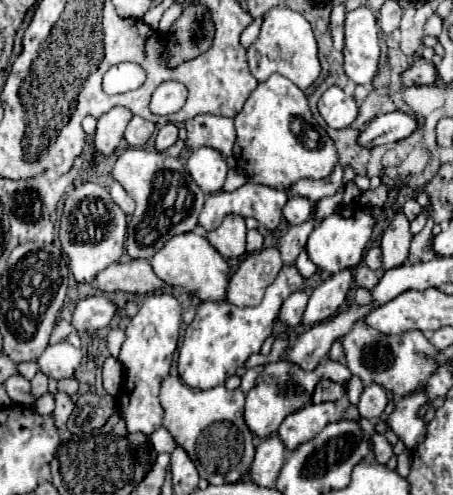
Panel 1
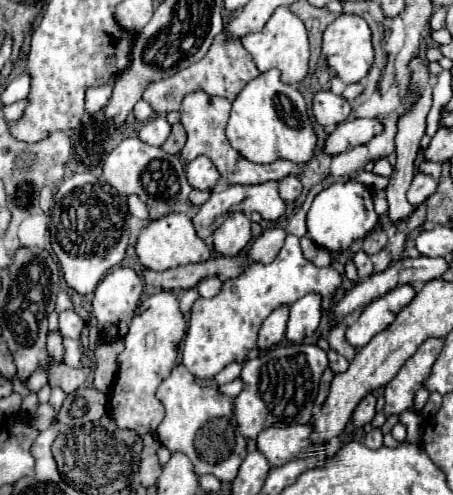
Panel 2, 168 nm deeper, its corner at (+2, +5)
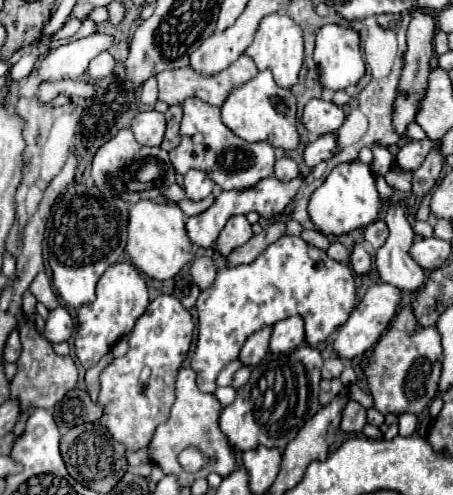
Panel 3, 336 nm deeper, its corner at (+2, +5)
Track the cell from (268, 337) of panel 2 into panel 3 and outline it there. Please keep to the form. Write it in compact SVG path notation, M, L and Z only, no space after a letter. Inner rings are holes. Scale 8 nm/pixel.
M264 327L260 331L256 331L254 335L248 337L248 341L244 343L238 359L246 365L246 367L254 367L256 363L262 361L262 357L268 353L268 339L270 339L272 327Z

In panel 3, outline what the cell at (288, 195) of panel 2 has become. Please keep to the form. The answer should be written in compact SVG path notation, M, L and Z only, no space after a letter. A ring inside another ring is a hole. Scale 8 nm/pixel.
M278 157L276 159L276 165L274 165L274 175L280 181L290 181L290 179L298 177L300 171L298 171L296 161L292 161L290 157Z

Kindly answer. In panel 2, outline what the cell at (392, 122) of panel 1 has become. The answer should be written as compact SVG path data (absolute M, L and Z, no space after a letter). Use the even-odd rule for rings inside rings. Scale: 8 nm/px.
M376 117L366 119L348 119L340 123L328 137L324 151L328 155L344 153L356 145L368 143L368 139L376 137L380 133L380 123L376 123Z

